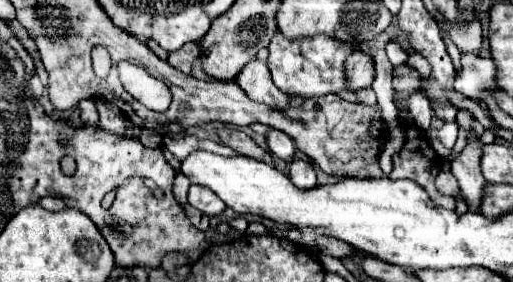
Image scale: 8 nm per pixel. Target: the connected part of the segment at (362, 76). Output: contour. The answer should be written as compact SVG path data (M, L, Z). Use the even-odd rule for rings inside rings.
M366 52L358 54L358 58L350 58L350 78L354 78L354 86L364 86L366 82L372 84L374 62Z

